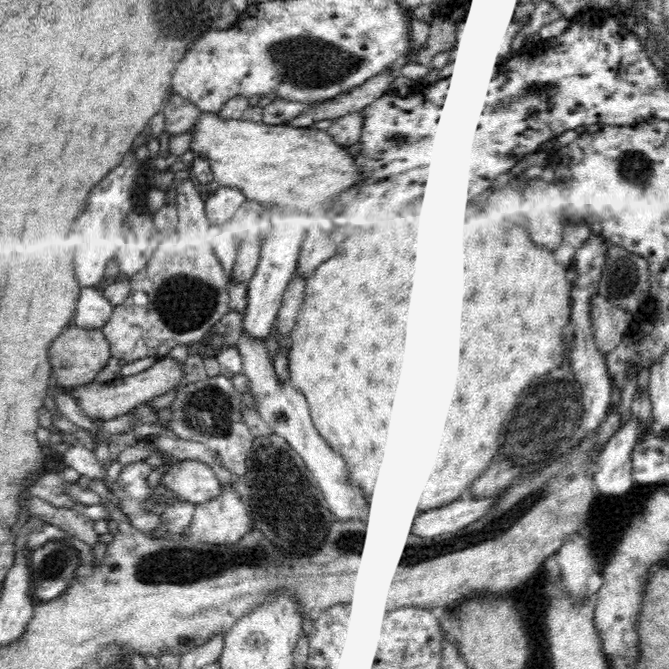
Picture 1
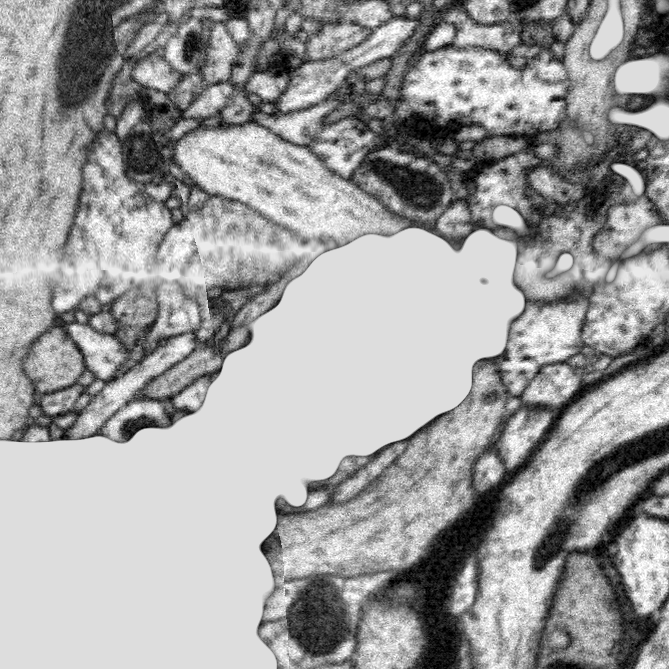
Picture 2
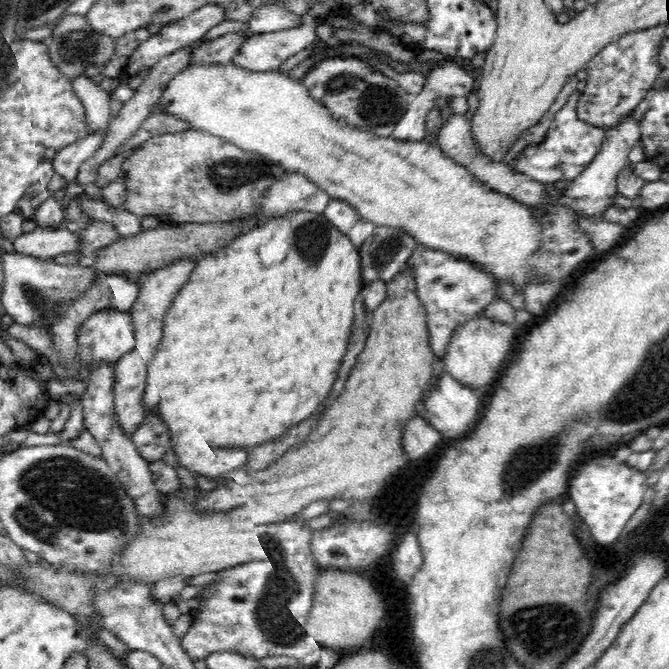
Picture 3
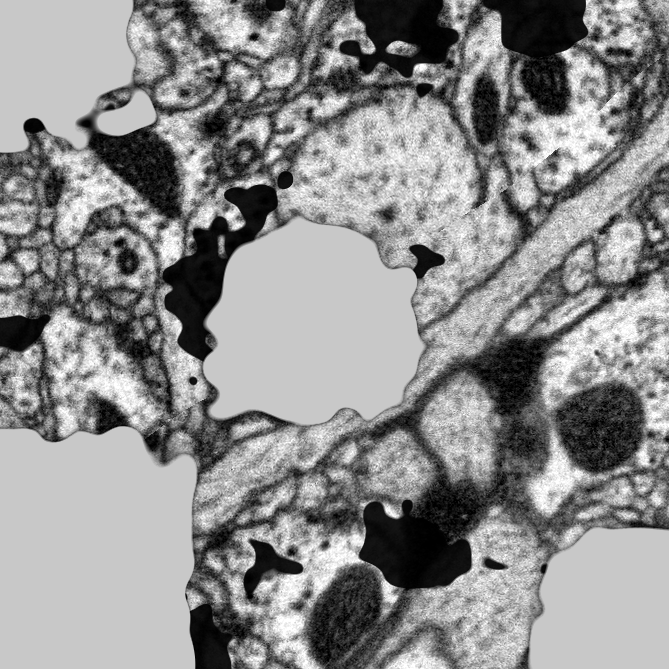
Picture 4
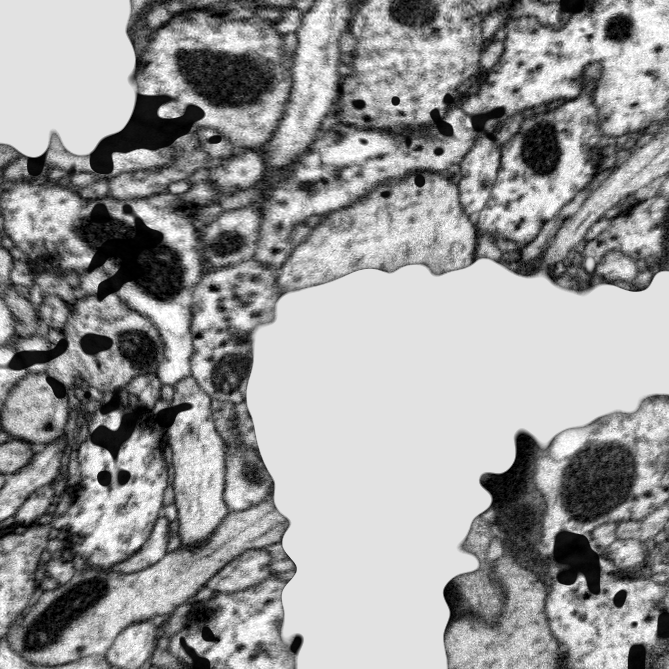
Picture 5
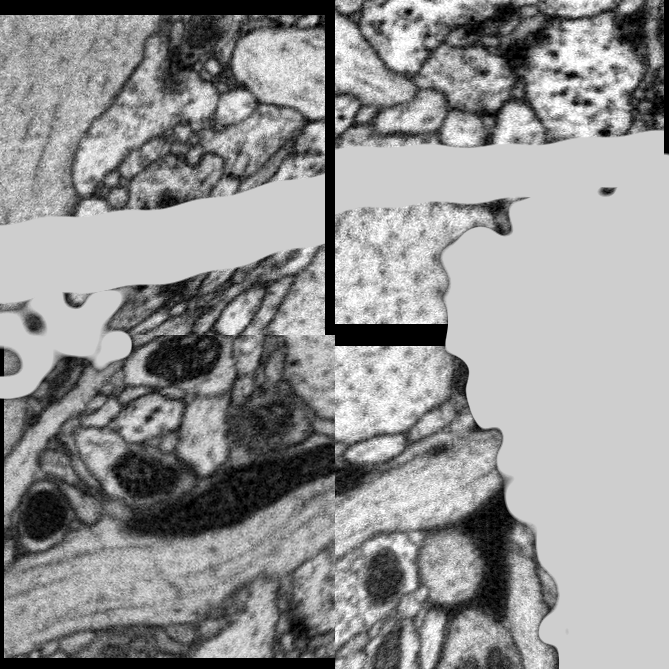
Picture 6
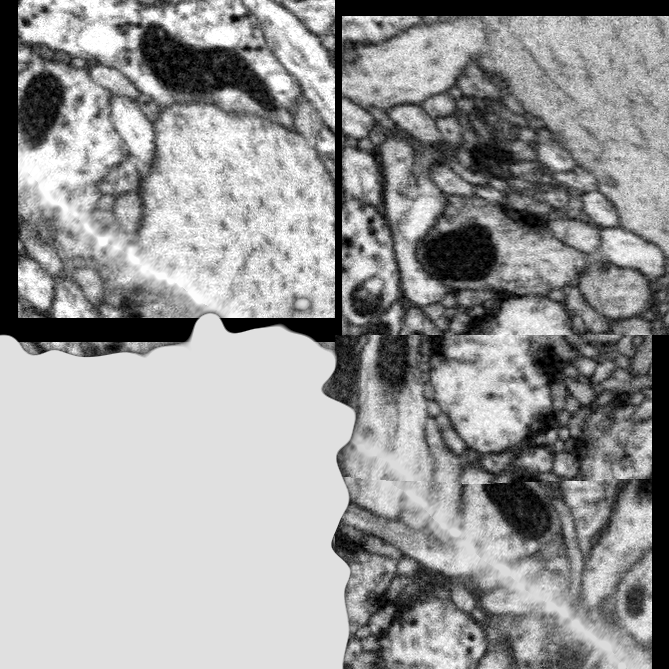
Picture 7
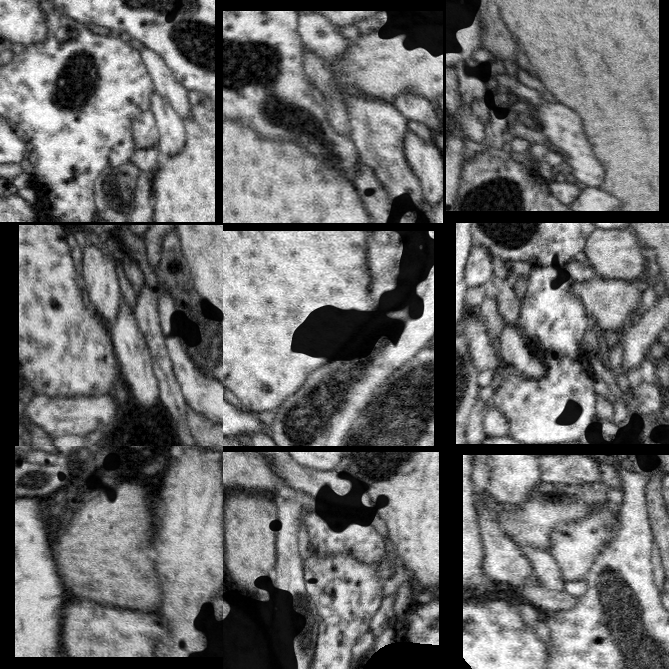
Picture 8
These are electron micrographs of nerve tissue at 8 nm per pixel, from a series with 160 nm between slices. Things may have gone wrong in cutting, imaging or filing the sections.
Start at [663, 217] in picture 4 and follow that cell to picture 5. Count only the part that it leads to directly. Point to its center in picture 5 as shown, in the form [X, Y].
[615, 266]

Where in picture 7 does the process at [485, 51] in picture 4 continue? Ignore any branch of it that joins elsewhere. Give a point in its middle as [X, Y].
[135, 129]

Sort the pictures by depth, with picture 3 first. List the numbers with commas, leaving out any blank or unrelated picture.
3, 2, 6, 1, 8, 7, 5, 4

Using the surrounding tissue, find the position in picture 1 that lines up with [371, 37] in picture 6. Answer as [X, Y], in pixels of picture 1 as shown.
[379, 155]

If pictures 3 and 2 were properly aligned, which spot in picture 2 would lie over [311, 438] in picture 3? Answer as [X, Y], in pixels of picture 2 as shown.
[375, 495]

